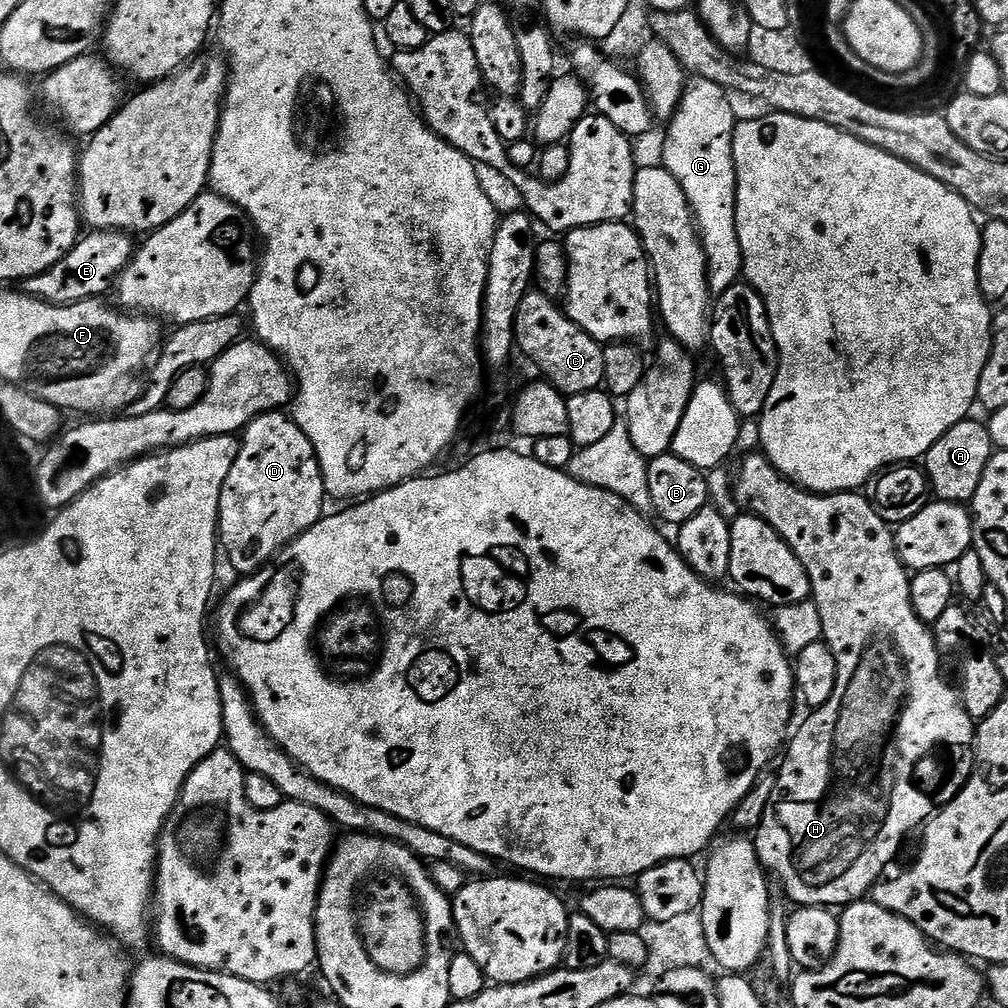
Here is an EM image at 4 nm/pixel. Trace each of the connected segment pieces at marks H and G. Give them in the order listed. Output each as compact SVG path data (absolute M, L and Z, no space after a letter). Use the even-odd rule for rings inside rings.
M748 454L743 457L740 469L734 472L734 487L736 489L736 500L741 509L747 510L751 515L760 516L773 528L779 536L784 539L794 550L794 554L802 562L806 574L812 583L812 603L818 606L818 614L822 614L822 630L824 643L830 646L834 654L834 662L838 662L838 686L834 686L834 694L830 694L830 702L826 706L817 708L807 713L808 717L799 724L791 733L786 744L786 751L779 761L780 772L775 773L776 785L770 806L762 818L759 828L754 833L756 846L756 857L764 865L765 869L774 877L775 883L784 889L789 901L793 905L806 908L819 908L821 906L835 909L836 904L847 906L855 900L863 900L871 893L873 886L880 883L888 863L900 852L904 844L904 835L907 832L917 831L921 827L920 816L928 812L928 800L920 796L920 792L912 792L908 772L912 772L912 764L916 764L916 756L920 752L928 752L936 740L952 740L952 744L964 744L968 740L968 731L974 727L972 715L964 709L957 689L952 688L940 677L940 652L936 649L938 643L933 629L914 614L914 606L910 598L909 569L905 568L896 553L896 538L893 529L874 510L867 495L859 491L854 492L829 492L817 494L805 492L799 484L792 483L777 470L768 457L763 454Z
M695 78L687 81L679 108L667 121L668 133L664 136L664 160L662 167L674 178L678 178L678 186L686 194L692 207L692 217L700 230L700 241L708 259L708 287L719 294L734 286L744 270L742 246L738 242L738 226L736 225L736 167L734 166L734 130L738 123L738 115L732 109L733 97L728 89L718 86L718 82L706 82Z

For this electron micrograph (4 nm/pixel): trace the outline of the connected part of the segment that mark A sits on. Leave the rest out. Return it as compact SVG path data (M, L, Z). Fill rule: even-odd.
M969 418L958 422L958 426L946 430L946 434L942 434L942 438L938 438L938 442L934 442L934 446L930 446L930 450L922 458L922 467L928 475L928 483L932 485L935 499L945 504L967 505L971 502L978 490L978 482L982 482L982 474L986 474L986 466L993 451L987 423L980 421L979 424L975 418Z

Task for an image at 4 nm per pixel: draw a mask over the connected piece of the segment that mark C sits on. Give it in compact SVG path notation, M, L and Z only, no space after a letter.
M529 290L518 306L516 319L516 342L519 351L524 351L544 371L543 379L552 384L565 397L600 388L604 382L604 348L599 340L590 338L568 317L555 299L539 290Z

